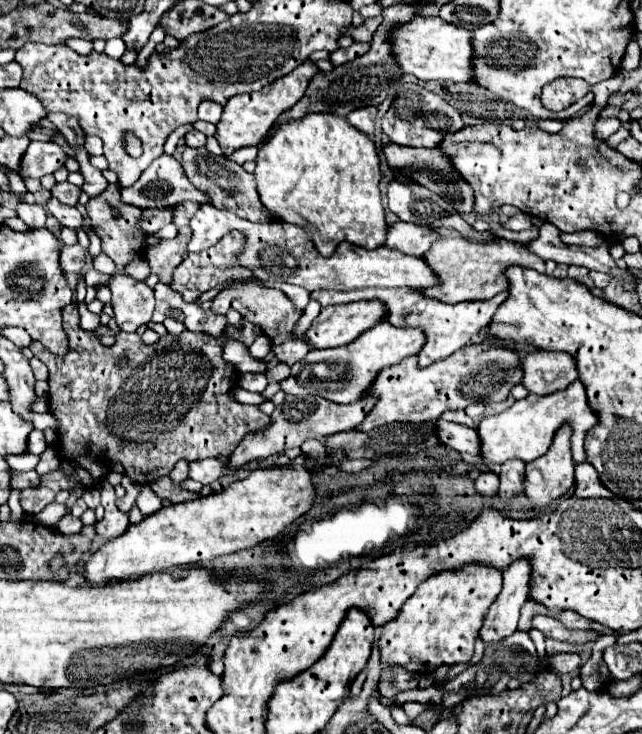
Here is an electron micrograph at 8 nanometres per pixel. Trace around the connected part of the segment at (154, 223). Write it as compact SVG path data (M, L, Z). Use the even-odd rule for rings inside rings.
M148 209L148 211L142 211L142 229L150 235L158 229L162 229L166 223L170 223L170 211L154 211L154 209Z

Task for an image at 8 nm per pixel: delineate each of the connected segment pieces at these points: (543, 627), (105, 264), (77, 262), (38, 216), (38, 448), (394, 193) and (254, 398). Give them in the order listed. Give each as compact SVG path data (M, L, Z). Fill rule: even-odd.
M536 615L536 617L532 619L532 627L538 629L538 631L542 631L546 637L554 637L554 639L562 639L562 641L584 643L584 641L596 639L596 635L592 635L592 633L566 629L558 619L554 619L554 617L546 617L546 615Z
M103 252L103 258L93 259L94 269L103 274L112 274L115 270L114 262ZM101 263L101 267L99 264Z
M78 243L72 247L64 245L60 251L60 269L64 273L80 273L84 267L84 257L86 257L86 251Z
M18 203L16 205L18 217L30 227L30 229L40 229L46 223L46 211L40 205L28 205L28 203Z
M32 431L32 433L28 435L28 453L40 455L44 449L46 449L44 433L42 433L42 431Z
M392 181L388 185L388 207L392 213L396 213L400 217L400 221L412 221L418 223L418 217L414 215L414 195L410 193L410 189L398 181Z
M239 386L232 389L231 395L236 401L243 404L259 405L267 401L261 394L246 391Z

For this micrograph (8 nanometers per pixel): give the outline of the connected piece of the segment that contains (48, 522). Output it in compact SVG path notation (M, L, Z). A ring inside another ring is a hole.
M52 502L40 513L35 515L35 521L46 527L53 527L62 517L69 514L65 504Z

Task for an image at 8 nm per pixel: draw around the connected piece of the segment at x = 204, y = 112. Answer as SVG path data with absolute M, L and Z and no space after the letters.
M204 101L198 107L198 119L202 119L202 121L218 123L220 121L220 115L222 115L222 107L216 105L216 103L212 103L212 101Z

